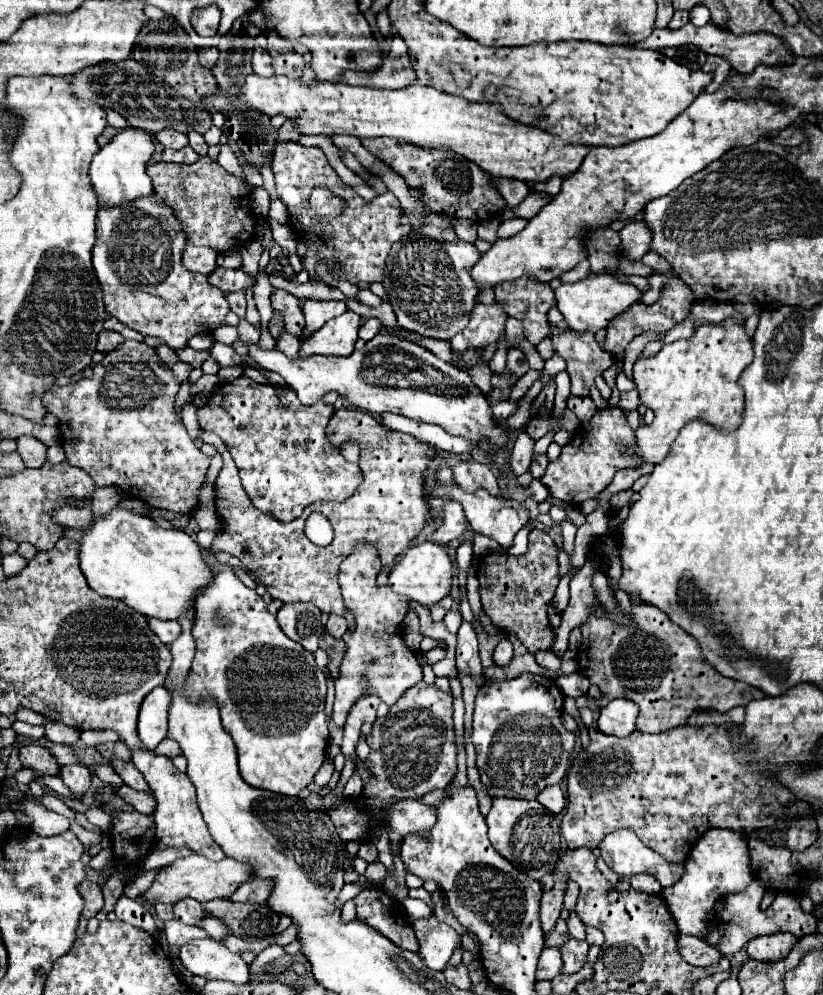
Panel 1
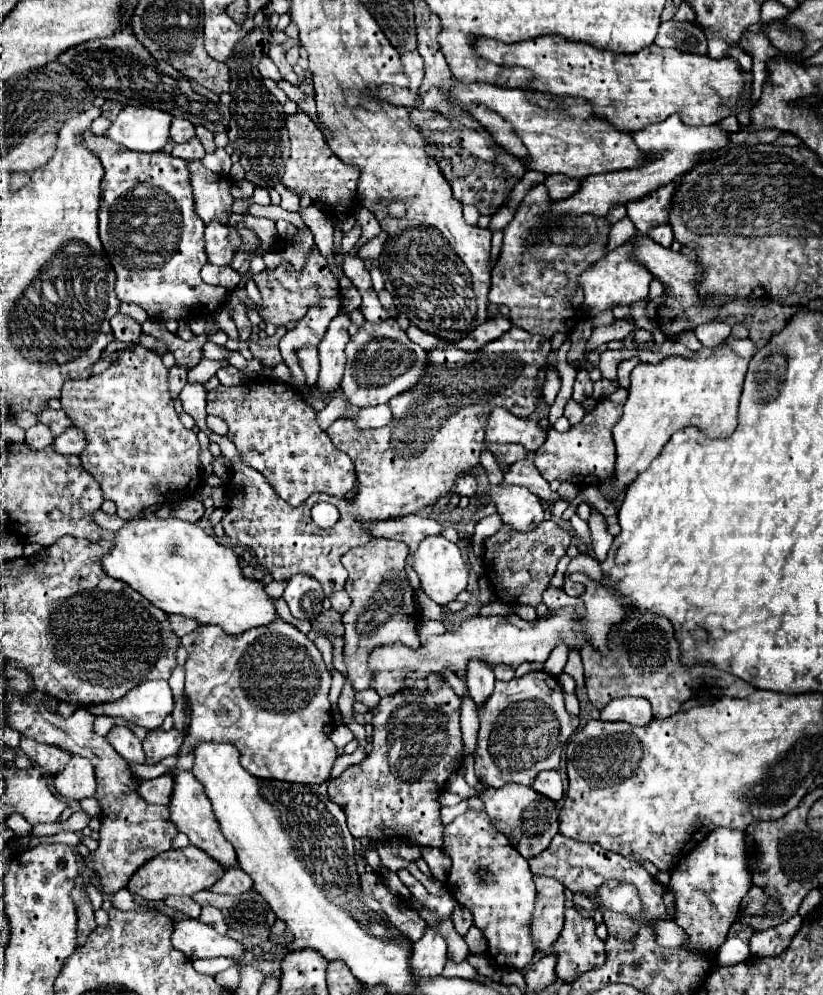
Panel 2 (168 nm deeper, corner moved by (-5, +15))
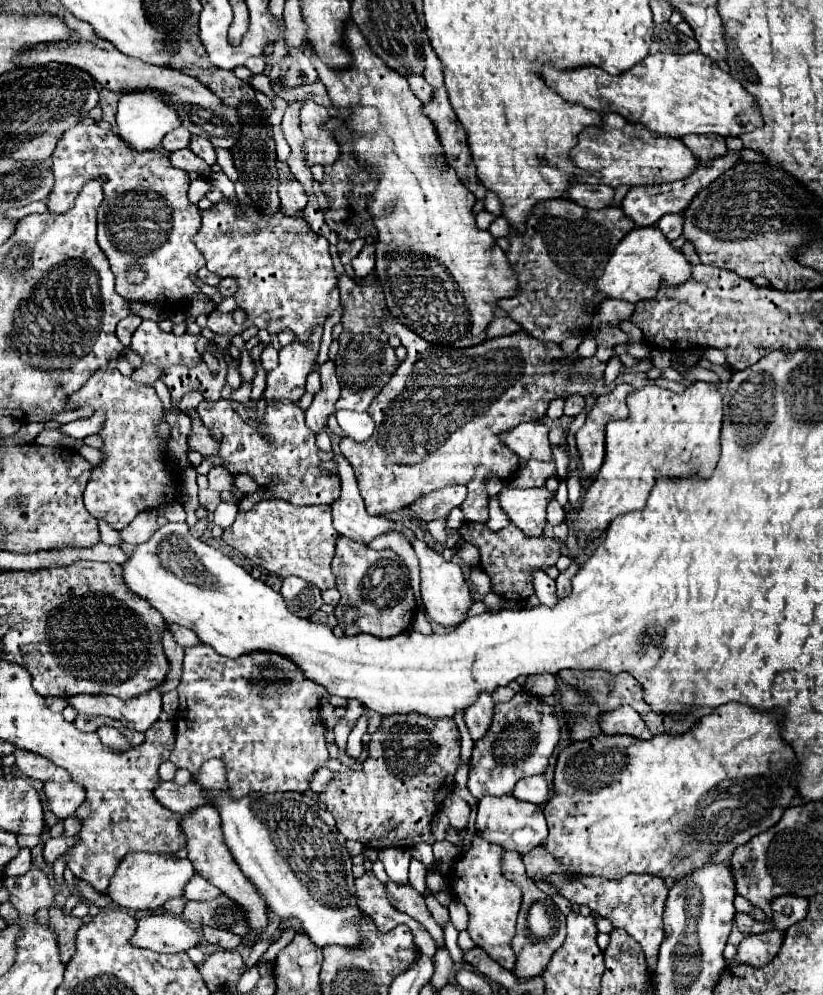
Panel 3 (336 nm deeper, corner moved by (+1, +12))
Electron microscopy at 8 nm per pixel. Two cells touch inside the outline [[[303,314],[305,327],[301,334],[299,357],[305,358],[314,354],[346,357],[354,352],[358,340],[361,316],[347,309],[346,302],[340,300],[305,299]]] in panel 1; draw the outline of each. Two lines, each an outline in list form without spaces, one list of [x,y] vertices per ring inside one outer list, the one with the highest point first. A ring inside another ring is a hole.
[[[305,299],[303,307],[305,327],[301,339],[308,338],[313,332],[317,332],[317,329],[322,328],[328,320],[341,316],[345,310],[347,305],[344,301]]]
[[[351,309],[345,310],[337,318],[328,320],[308,338],[301,339],[299,357],[314,354],[346,357],[354,352],[358,340],[361,316]]]

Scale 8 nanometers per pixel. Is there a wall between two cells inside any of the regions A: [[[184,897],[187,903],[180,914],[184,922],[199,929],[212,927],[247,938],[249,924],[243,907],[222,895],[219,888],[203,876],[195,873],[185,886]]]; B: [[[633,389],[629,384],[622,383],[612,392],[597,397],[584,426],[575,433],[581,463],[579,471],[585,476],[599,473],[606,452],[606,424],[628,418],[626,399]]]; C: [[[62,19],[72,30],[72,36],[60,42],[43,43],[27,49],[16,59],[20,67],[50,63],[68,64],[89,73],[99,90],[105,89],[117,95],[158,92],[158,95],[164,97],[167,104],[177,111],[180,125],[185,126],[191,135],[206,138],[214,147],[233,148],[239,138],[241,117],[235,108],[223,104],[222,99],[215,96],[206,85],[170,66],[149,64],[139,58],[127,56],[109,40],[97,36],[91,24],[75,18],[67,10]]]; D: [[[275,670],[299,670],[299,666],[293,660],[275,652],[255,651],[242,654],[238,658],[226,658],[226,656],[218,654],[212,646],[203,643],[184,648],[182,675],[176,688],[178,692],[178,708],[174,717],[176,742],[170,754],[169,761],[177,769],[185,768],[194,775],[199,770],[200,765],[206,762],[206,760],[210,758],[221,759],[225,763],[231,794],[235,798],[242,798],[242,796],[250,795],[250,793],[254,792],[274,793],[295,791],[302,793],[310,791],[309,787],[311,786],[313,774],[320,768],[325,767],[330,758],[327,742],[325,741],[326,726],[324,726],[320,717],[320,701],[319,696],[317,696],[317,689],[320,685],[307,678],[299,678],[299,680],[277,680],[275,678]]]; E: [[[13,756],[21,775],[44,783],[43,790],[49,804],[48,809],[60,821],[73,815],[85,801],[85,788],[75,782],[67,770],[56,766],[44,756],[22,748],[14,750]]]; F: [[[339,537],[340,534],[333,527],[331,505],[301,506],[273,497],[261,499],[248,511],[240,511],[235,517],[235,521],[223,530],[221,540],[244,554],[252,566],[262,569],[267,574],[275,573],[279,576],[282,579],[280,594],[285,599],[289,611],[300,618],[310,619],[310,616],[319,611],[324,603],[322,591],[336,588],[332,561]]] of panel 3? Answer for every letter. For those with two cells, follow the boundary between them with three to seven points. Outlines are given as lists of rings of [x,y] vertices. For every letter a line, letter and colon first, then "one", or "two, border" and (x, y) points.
A: two, border (221, 895), (211, 899), (187, 900)
B: one
C: one
D: one
E: two, border (72, 779), (64, 781), (48, 780), (44, 783)
F: two, border (282, 579), (290, 574), (298, 575), (321, 591)

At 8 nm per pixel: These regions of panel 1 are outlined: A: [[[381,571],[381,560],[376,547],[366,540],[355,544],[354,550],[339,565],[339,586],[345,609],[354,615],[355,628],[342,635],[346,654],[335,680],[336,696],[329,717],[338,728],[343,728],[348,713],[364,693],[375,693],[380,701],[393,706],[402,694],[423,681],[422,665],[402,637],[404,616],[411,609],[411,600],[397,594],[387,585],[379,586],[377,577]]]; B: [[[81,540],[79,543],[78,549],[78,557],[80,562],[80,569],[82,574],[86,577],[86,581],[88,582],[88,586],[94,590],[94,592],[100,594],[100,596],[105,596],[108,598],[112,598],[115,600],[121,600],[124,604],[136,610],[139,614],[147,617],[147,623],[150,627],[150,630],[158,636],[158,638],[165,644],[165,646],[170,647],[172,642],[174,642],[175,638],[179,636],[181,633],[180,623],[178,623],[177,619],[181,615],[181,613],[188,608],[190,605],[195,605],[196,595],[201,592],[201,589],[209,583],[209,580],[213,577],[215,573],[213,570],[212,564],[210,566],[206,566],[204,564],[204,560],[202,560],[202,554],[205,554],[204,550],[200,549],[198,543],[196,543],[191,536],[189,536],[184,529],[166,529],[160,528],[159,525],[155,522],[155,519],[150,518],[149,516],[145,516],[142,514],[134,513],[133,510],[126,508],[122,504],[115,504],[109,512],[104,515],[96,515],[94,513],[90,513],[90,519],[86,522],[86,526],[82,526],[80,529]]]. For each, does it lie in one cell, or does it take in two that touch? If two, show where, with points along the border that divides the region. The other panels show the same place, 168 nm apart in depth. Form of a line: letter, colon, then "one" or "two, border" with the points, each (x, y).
A: one
B: two, border (147, 617), (155, 616), (161, 619), (176, 619)

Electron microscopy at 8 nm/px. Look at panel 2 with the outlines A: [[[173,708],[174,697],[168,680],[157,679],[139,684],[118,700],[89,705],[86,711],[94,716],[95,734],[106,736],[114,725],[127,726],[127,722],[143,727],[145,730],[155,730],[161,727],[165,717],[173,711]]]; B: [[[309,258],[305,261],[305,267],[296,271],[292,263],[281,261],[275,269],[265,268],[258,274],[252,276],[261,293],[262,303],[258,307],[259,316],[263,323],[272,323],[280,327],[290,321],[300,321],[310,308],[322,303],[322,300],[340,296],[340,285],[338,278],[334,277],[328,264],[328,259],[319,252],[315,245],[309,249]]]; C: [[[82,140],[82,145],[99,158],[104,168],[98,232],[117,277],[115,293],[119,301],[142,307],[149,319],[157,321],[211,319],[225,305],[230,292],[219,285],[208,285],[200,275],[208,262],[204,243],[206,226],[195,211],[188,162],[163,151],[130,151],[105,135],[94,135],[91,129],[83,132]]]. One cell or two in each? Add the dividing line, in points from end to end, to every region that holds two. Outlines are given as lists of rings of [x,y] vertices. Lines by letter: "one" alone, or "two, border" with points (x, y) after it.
A: two, border (94, 716), (104, 713), (113, 717), (121, 717), (126, 722)
B: one
C: one

